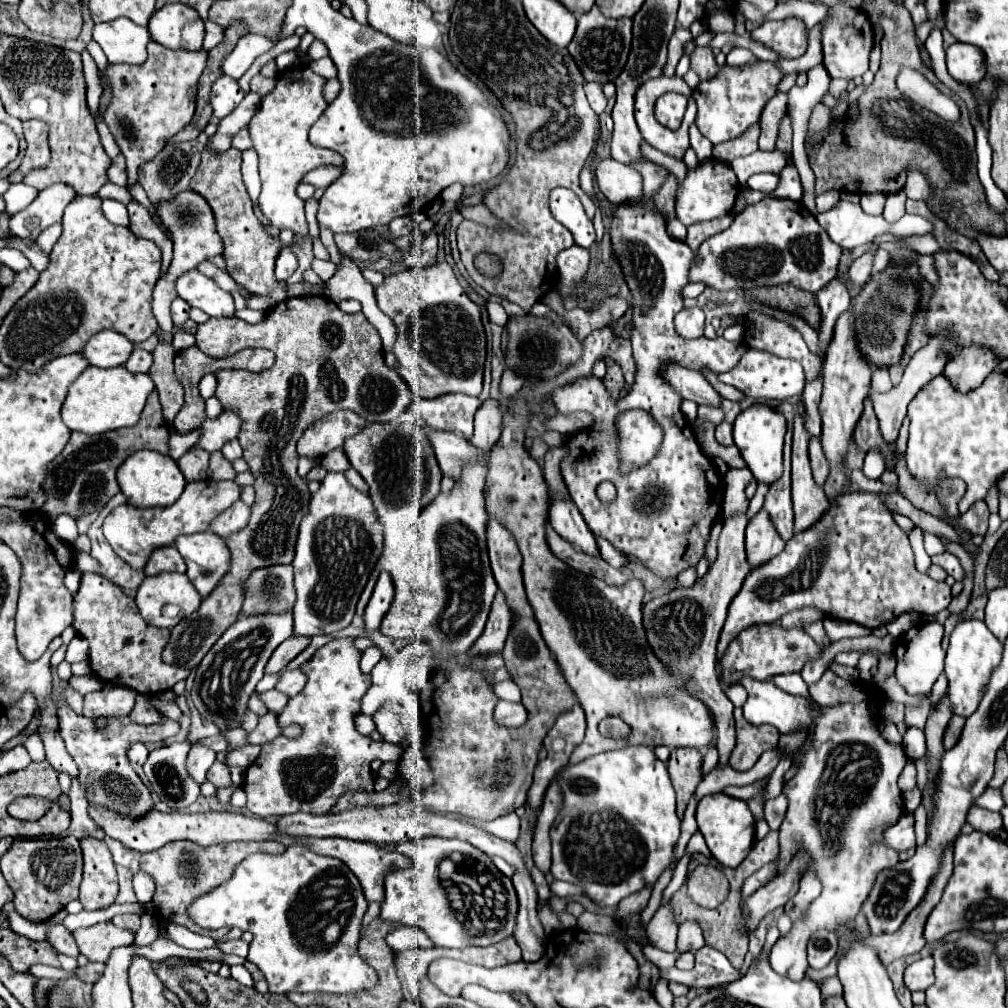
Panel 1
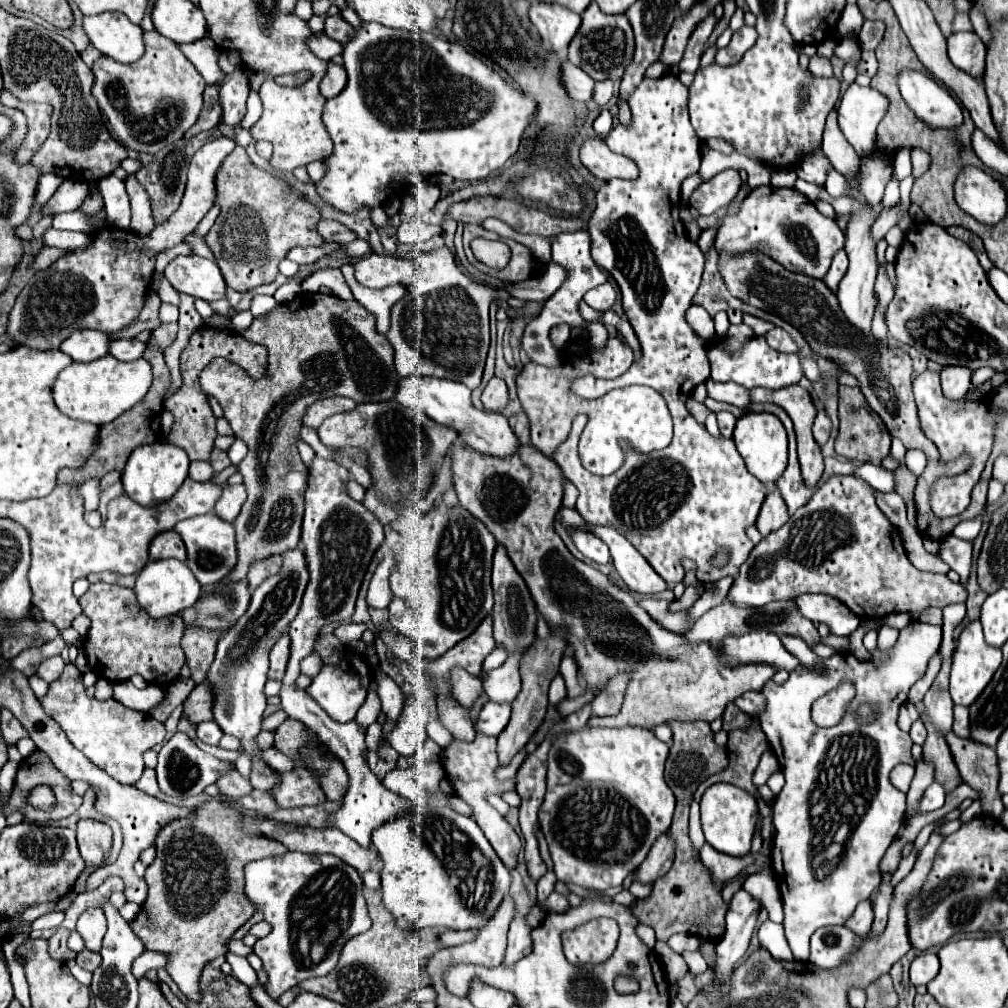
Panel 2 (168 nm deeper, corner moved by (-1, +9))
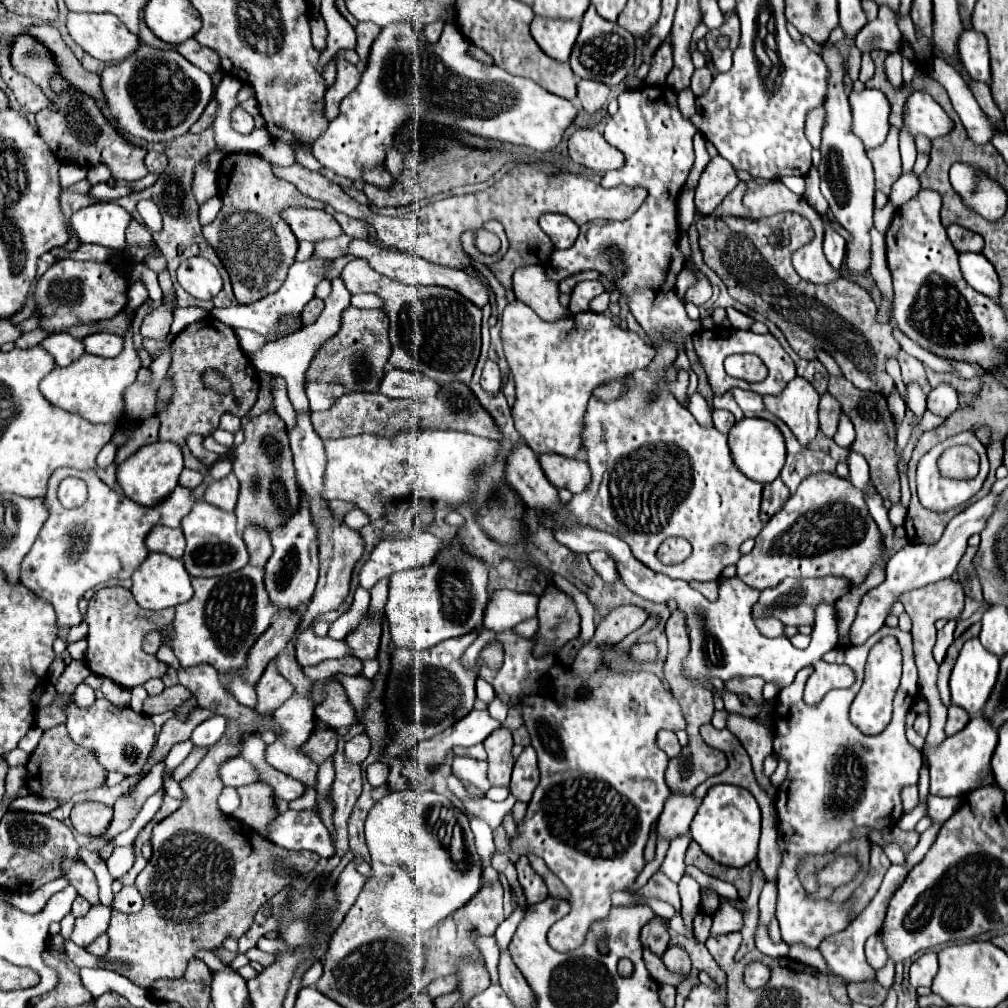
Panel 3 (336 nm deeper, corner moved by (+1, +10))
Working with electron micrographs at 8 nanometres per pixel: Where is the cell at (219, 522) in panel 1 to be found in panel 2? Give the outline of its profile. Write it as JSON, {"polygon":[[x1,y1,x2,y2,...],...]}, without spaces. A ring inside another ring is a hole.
{"polygon":[[224,483,222,485,222,495,216,501,214,511,216,511,216,515,220,519,232,523,238,517,244,501,246,501,246,489,244,489,244,485,228,485,228,483]]}

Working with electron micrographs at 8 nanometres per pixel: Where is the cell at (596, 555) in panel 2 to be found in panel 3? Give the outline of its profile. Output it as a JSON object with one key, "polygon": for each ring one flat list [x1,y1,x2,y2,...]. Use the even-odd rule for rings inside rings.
{"polygon":[[600,550,590,552,590,554,588,554,588,560,590,560,592,568,594,568,606,582,614,582,614,580,616,580,616,576,618,576,616,564,614,564,614,560,612,560,606,552,600,552]]}

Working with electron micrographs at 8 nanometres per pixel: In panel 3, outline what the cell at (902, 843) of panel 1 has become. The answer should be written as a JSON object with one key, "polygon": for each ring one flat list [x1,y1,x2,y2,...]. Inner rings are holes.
{"polygon":[[976,716,968,722,964,730,950,736,938,748,928,748,930,760,930,794,932,796,958,796,962,798,966,792,972,792,982,786,996,786,994,776,990,772,990,758,998,742,998,732,988,726,988,720]]}

